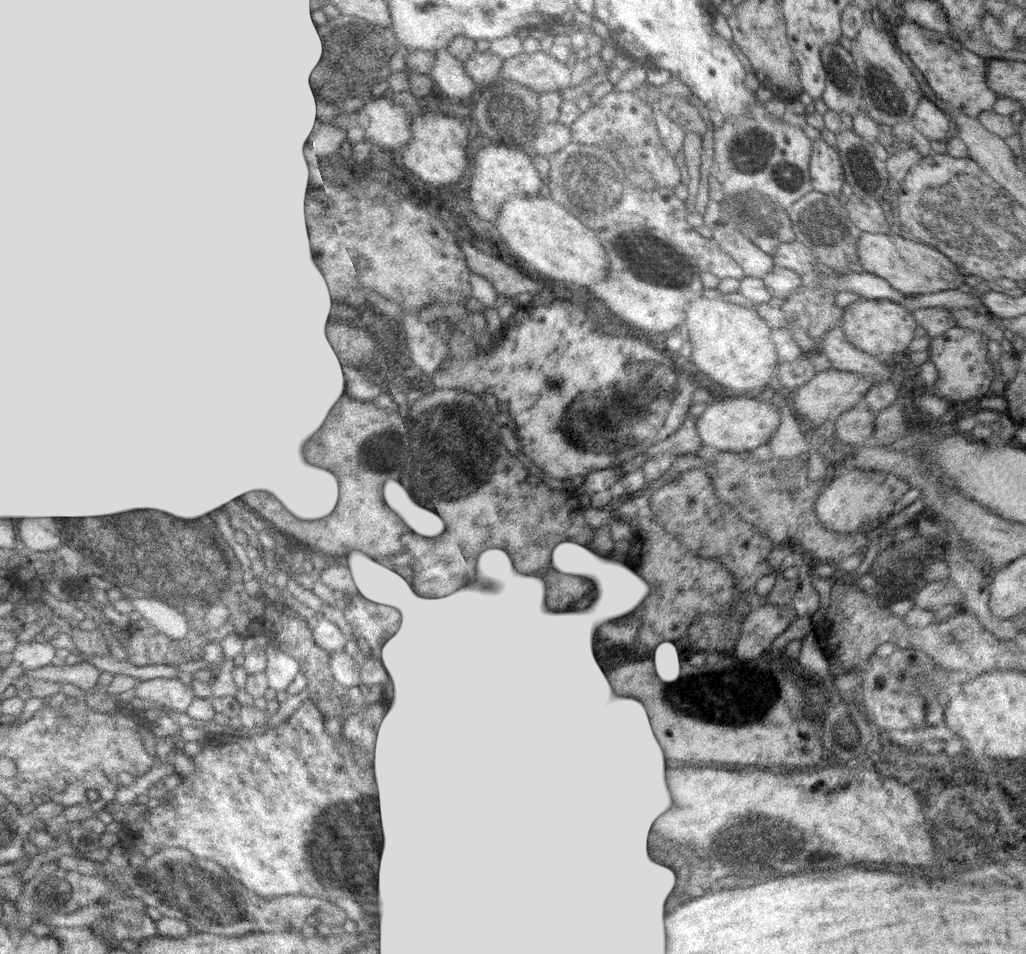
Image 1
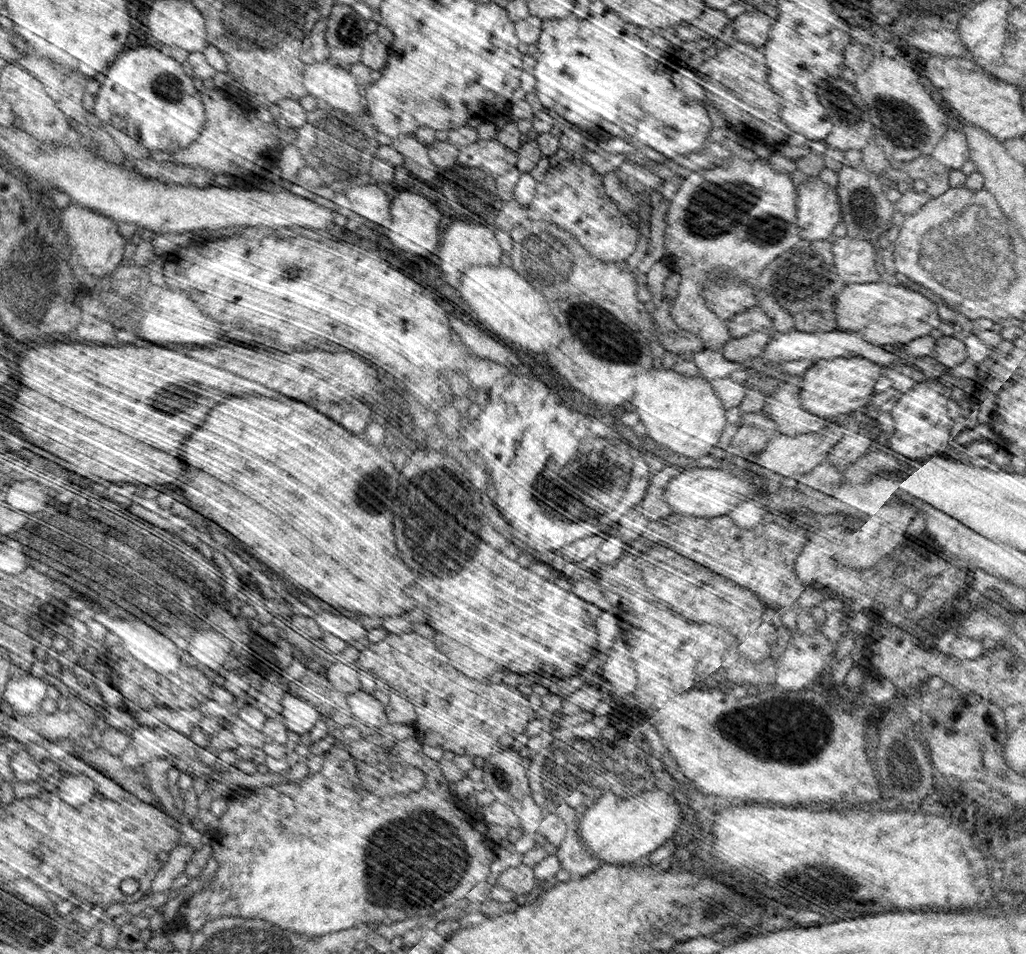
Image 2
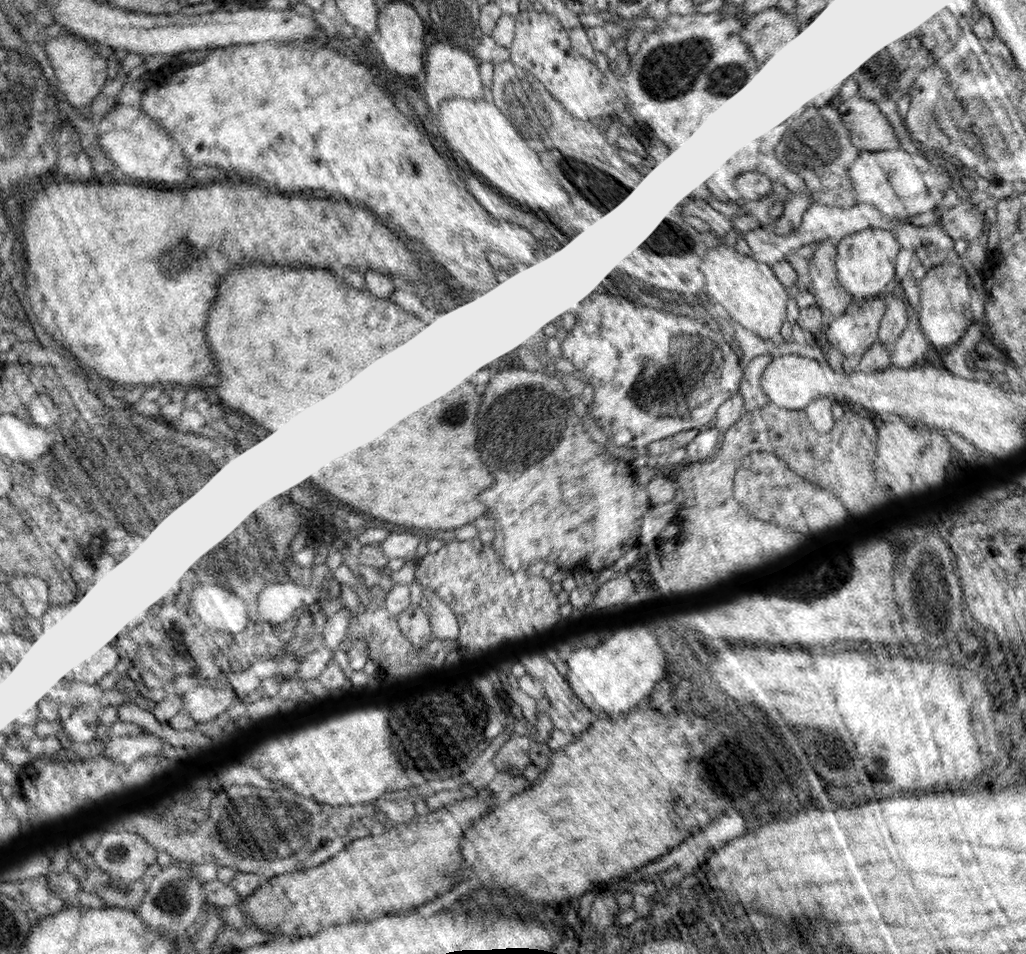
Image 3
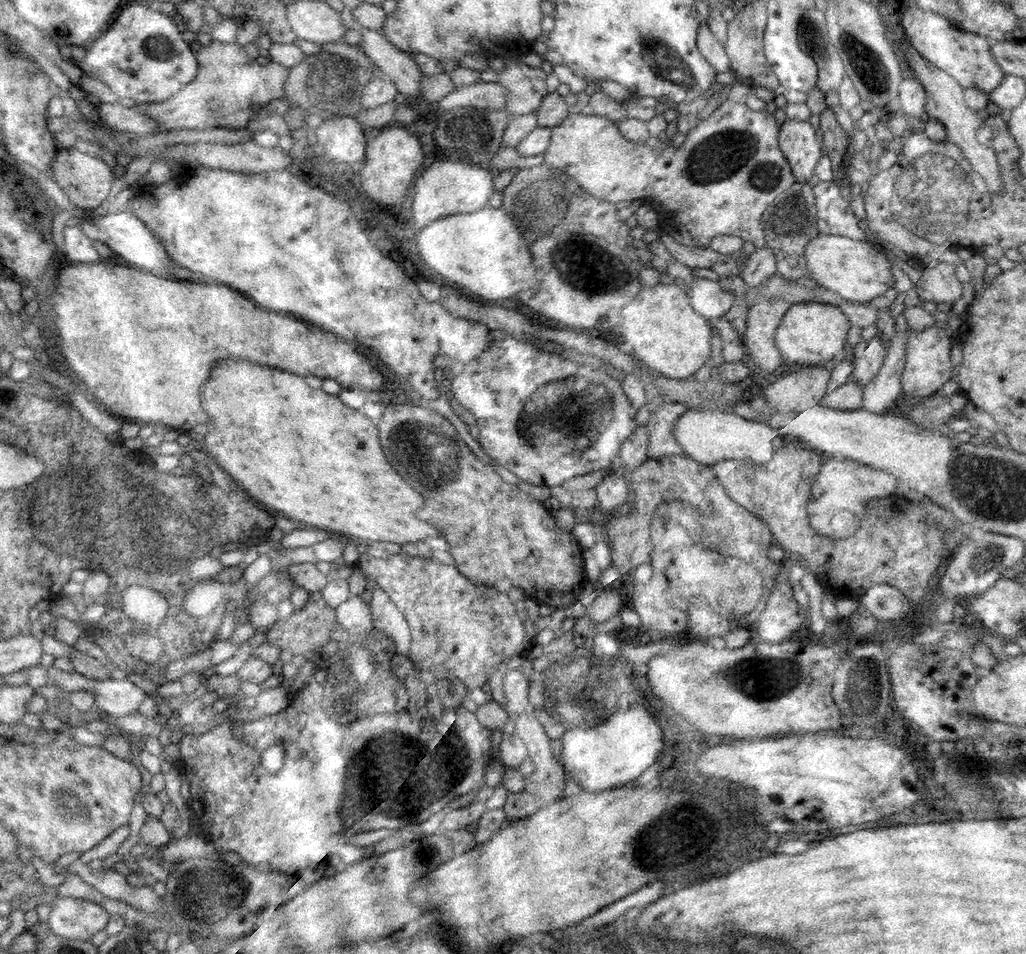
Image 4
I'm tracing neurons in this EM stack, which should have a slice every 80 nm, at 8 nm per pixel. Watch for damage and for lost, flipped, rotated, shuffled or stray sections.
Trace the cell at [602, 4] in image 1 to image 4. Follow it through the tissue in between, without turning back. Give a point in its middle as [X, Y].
[615, 23]

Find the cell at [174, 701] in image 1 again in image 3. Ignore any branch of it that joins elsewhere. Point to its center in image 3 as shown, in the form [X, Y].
[202, 706]

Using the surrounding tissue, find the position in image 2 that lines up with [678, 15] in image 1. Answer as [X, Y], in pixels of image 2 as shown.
[630, 79]

